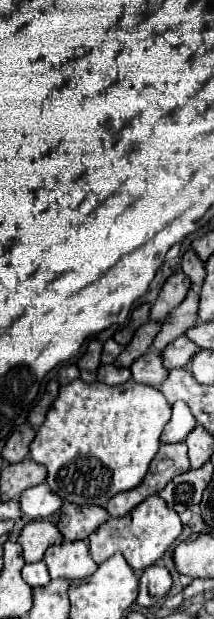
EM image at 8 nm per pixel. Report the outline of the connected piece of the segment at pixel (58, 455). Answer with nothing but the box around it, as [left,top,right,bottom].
[29,379,171,505]

